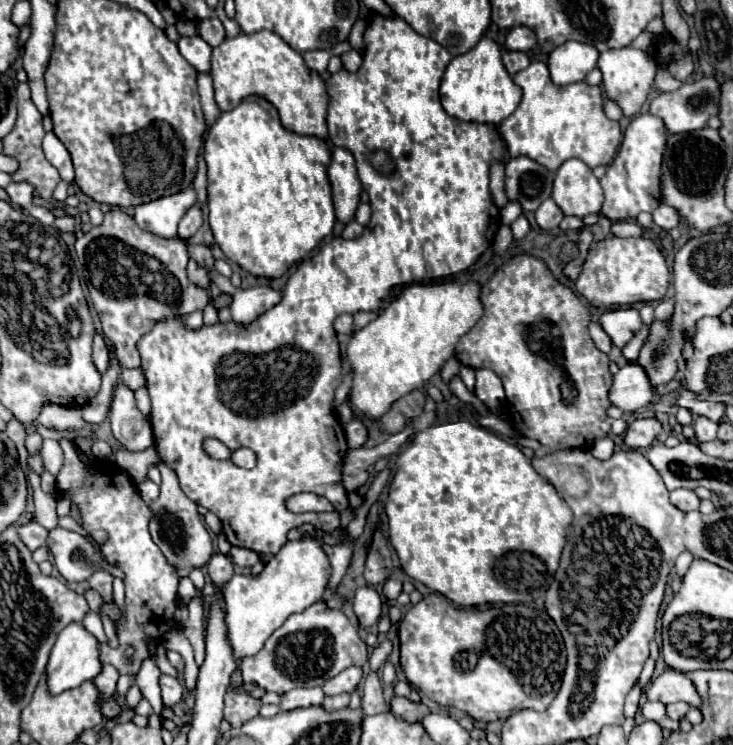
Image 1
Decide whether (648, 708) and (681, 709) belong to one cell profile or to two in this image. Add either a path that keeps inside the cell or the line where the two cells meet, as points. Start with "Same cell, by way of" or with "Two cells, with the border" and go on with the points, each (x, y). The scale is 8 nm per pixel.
Two cells, with the border (666, 705), (667, 716), (671, 718), (671, 720), (680, 722)

